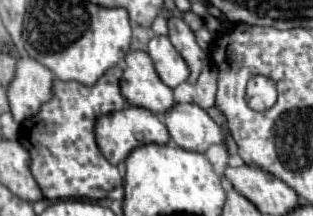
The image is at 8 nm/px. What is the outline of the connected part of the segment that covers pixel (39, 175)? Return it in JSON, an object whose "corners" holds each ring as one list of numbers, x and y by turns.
{"corners":[[123,64,109,70,93,86,83,86,79,82,61,82,53,84,53,98,45,102,33,120,21,130,19,142,31,154,31,174,43,196,49,200,101,200,115,186,123,184,123,176,117,166,109,164,95,140,95,122,103,114,123,110,127,106,119,90,119,80,123,76]]}

